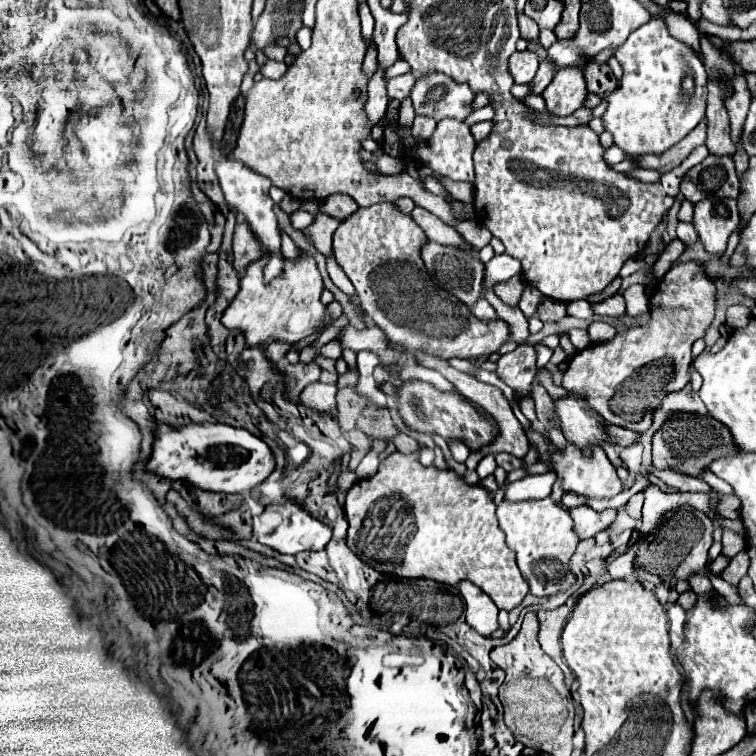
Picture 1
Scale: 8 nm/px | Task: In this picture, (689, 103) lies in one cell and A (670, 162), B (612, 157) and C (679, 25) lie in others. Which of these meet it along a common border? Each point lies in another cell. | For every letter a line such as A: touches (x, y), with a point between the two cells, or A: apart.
A: touches (673, 145)
B: touches (622, 149)
C: touches (674, 35)

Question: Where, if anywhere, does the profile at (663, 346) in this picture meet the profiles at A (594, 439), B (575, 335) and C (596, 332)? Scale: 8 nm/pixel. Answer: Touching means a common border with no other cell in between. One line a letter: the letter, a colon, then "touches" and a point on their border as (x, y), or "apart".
A: touches (591, 404)
B: touches (584, 348)
C: touches (605, 341)

